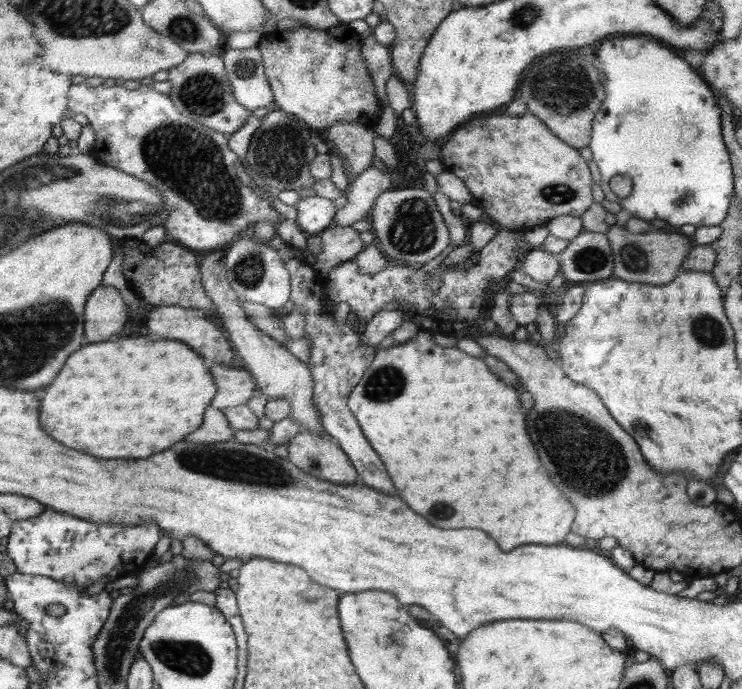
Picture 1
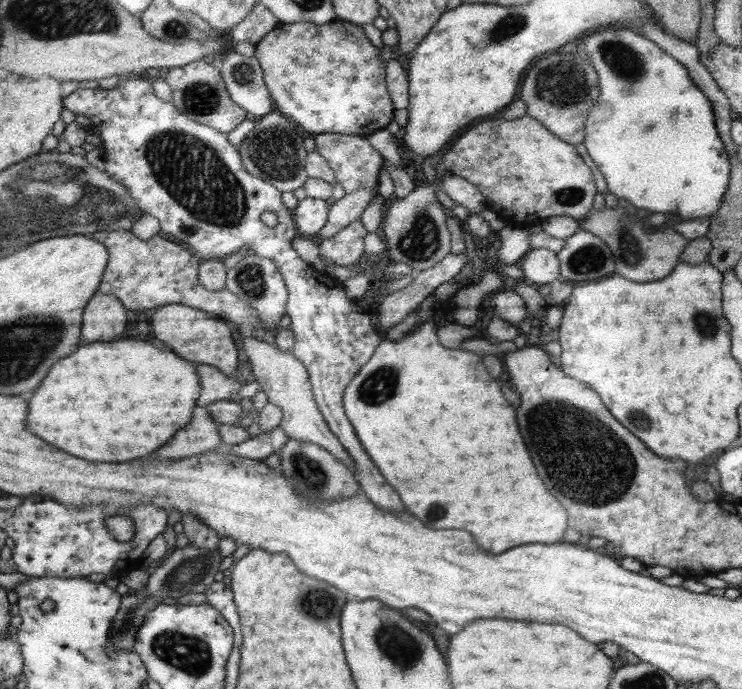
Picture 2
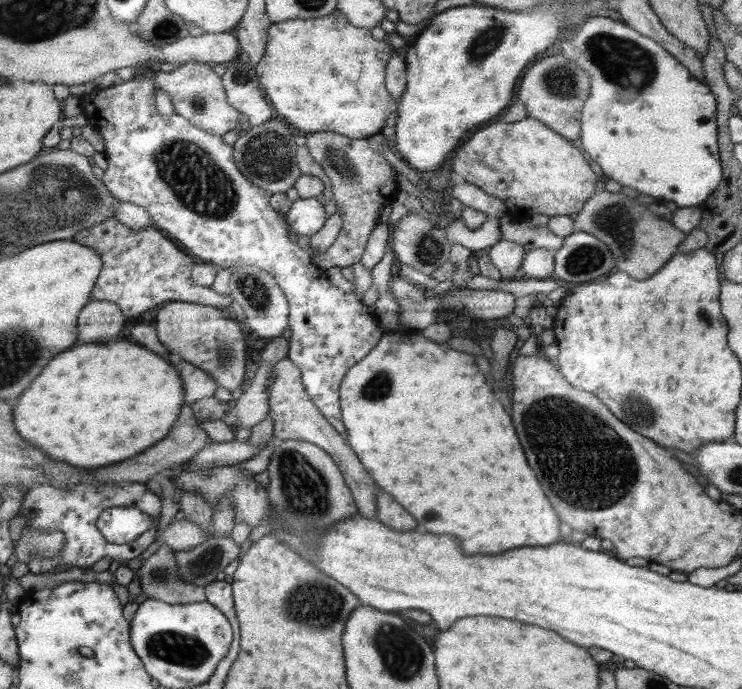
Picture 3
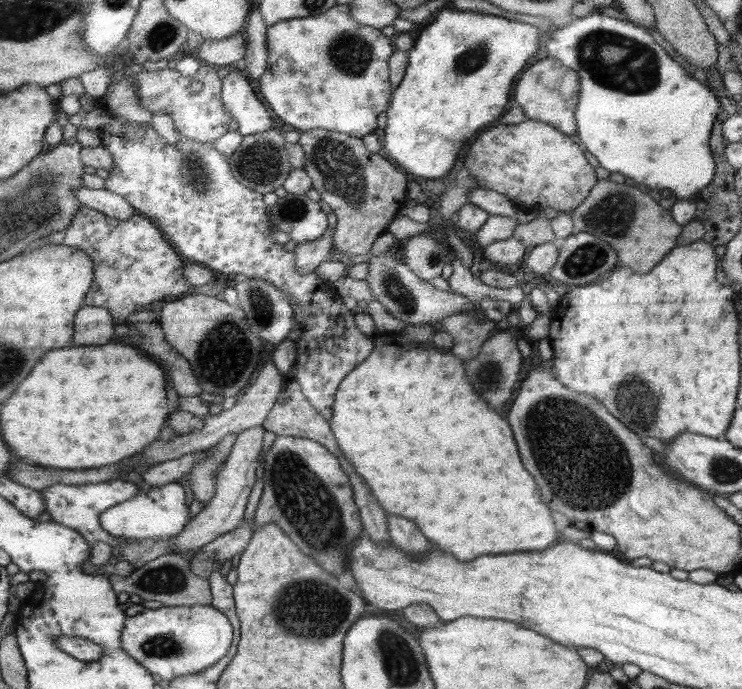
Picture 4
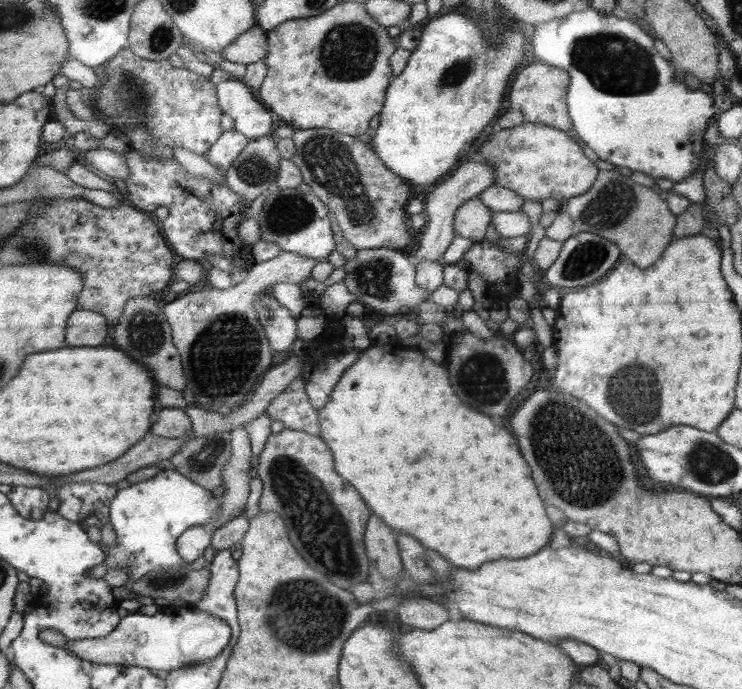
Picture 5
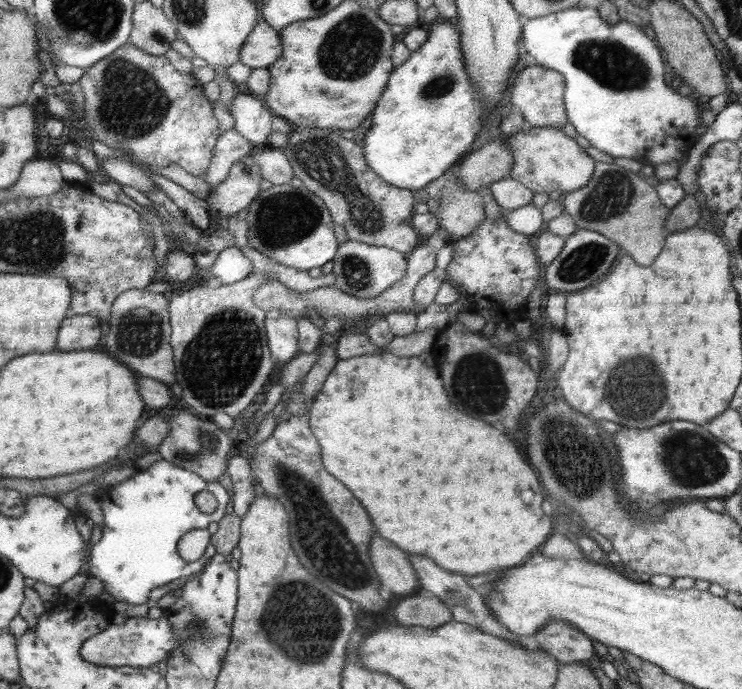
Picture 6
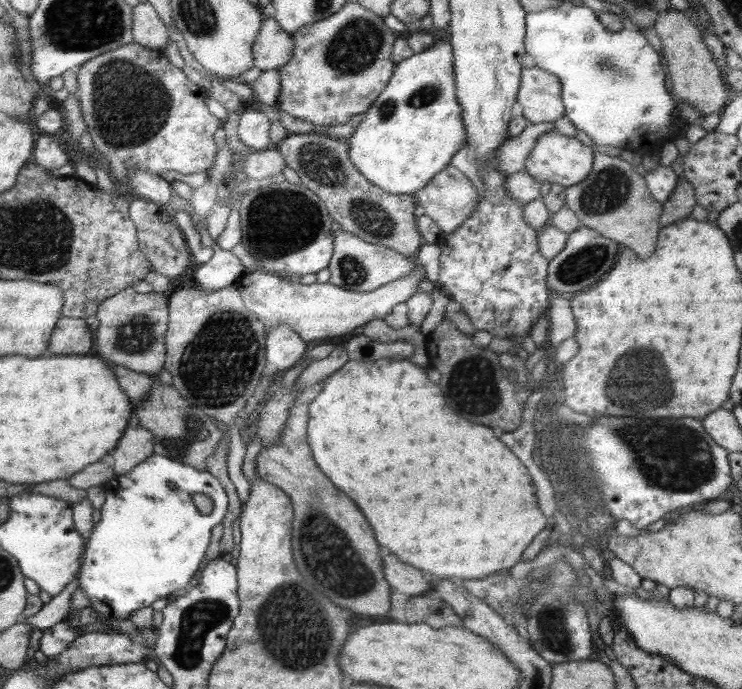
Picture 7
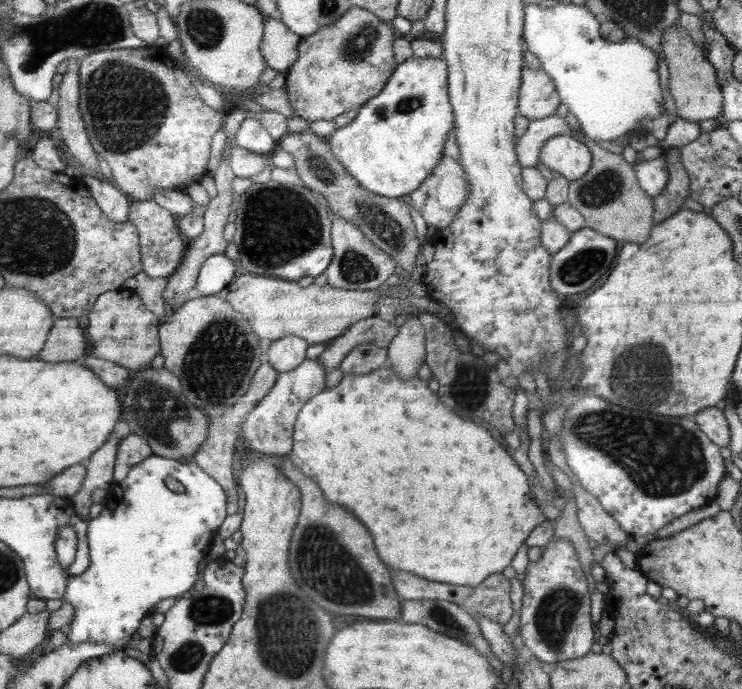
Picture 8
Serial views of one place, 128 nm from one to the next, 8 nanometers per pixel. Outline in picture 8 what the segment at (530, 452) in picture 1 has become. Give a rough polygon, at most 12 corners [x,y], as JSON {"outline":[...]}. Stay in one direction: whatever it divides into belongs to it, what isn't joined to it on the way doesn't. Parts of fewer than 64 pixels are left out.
{"outline":[[387,363],[287,456],[386,566],[502,573],[546,518],[490,432]]}

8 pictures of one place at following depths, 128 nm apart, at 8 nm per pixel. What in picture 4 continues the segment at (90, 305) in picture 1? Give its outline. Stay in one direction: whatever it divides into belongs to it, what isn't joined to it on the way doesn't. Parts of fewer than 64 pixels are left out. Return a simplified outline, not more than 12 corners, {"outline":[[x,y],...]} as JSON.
{"outline":[[81,306],[74,344],[106,344],[112,316],[100,306]]}

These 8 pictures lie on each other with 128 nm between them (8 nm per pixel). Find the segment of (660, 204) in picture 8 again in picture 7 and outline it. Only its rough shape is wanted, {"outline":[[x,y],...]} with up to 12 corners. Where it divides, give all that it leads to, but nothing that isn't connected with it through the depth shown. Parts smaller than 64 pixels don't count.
{"outline":[[686,177],[662,203],[660,227],[691,216],[695,191]]}

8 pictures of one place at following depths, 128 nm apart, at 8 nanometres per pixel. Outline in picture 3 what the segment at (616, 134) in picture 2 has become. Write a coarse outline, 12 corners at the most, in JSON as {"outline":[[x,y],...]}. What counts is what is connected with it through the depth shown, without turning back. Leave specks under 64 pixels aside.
{"outline":[[589,16],[586,157],[678,207],[722,179],[717,102],[654,39]]}

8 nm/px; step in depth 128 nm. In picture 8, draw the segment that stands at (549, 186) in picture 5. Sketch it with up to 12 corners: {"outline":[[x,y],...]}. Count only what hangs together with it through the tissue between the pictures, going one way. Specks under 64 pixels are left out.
{"outline":[[569,135],[546,141],[539,159],[568,181],[590,170],[589,146]]}

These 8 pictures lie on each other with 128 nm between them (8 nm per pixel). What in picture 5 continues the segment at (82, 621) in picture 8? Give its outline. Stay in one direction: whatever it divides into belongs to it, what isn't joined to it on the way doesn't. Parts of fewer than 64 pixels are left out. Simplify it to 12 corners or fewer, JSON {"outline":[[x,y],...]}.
{"outline":[[171,469],[118,488],[108,571],[200,570],[176,541],[221,496]]}

